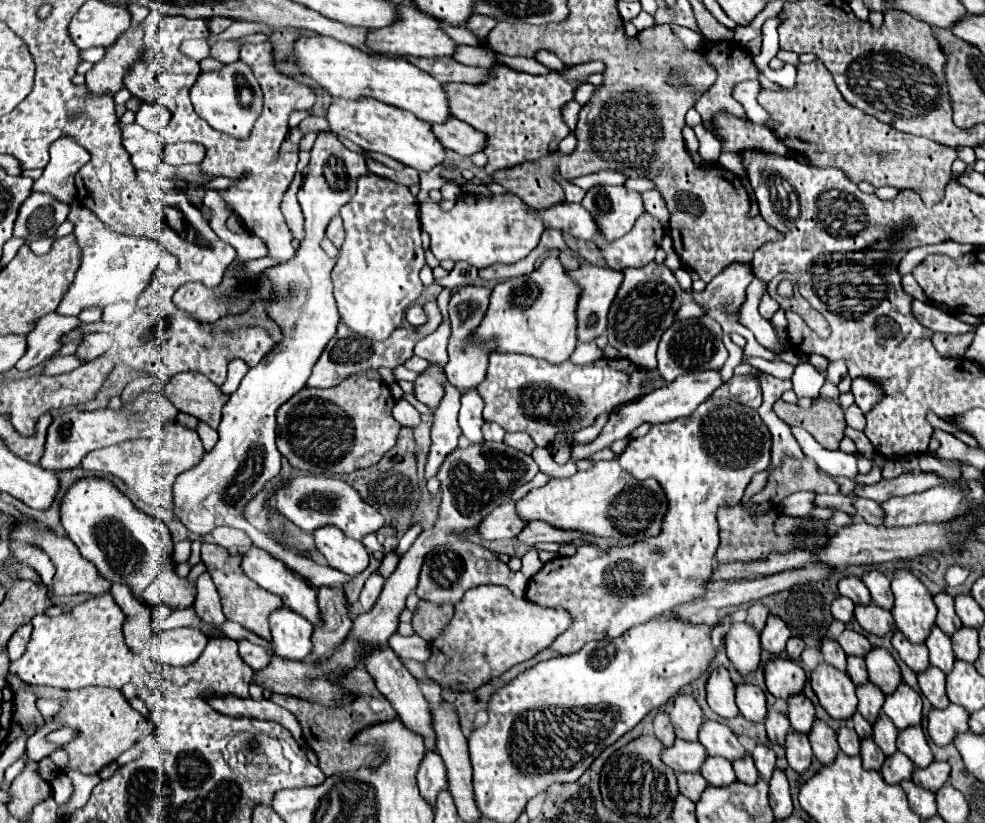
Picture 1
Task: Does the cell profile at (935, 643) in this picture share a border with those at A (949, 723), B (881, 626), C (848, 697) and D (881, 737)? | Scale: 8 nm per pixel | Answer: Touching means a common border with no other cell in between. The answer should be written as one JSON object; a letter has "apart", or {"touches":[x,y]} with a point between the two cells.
{"A":"apart","B":"apart","C":"apart","D":"apart"}

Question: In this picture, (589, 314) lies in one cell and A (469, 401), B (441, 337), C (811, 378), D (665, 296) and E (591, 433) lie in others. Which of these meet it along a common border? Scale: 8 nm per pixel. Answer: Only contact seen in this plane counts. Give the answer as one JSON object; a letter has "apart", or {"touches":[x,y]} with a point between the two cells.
{"A":"apart","B":"apart","C":"apart","D":{"touches":[612,301]},"E":"apart"}

